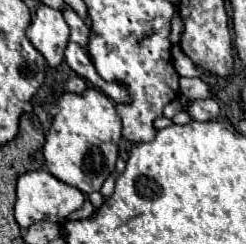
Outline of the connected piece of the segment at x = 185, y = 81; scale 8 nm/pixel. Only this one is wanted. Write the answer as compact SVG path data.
M180 78L180 94L188 98L212 98L212 90L200 78Z

